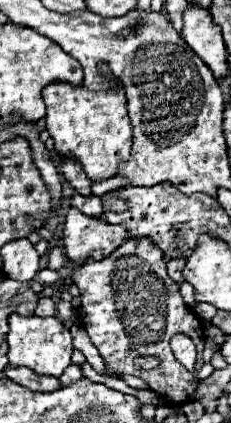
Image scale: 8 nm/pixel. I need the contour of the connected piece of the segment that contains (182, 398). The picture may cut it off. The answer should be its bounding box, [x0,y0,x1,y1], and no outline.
[75,238,203,406]

